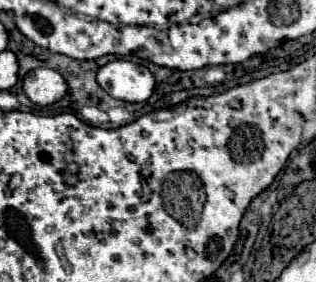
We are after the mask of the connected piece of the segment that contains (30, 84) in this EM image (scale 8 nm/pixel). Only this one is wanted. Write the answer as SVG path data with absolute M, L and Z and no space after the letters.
M33 69L23 79L23 89L35 105L51 105L65 97L67 81L55 69Z

